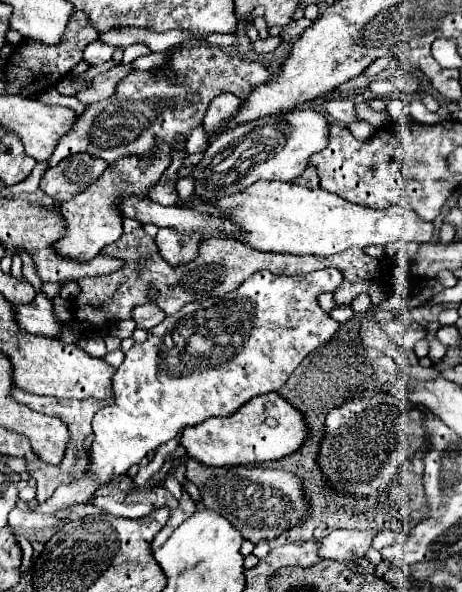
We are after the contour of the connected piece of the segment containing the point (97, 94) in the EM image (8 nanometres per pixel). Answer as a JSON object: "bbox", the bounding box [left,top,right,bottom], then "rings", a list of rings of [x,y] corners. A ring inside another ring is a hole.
{"bbox":[76,63,134,105],"rings":[[[120,63],[120,65],[116,65],[114,69],[110,69],[110,71],[102,73],[102,75],[98,75],[98,77],[94,77],[92,85],[90,85],[88,89],[80,91],[76,97],[78,97],[82,103],[88,103],[88,105],[90,105],[90,103],[96,103],[96,101],[102,101],[102,99],[108,99],[108,97],[114,93],[116,85],[118,85],[126,75],[130,75],[132,71],[134,71],[132,65]]]}

